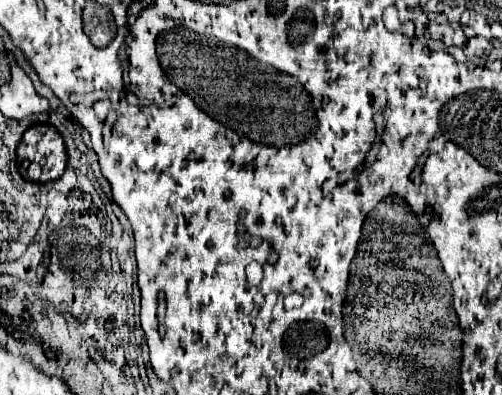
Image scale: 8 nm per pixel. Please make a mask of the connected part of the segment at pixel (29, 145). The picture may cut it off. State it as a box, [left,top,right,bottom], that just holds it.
[18,124,66,182]

